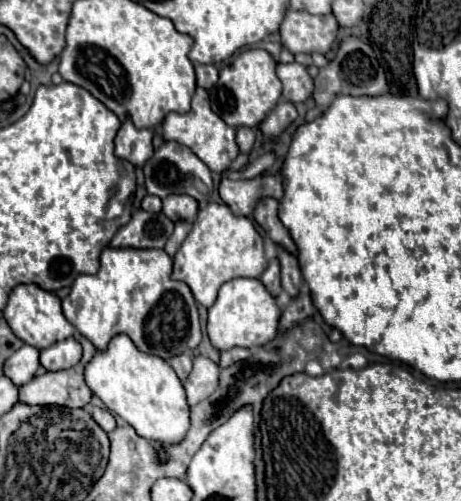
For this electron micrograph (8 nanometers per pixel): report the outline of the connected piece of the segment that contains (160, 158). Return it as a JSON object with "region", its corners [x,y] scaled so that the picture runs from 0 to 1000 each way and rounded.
{"region":[[[358,281],[358,289],[345,293],[336,301],[336,309],[315,325],[310,345],[315,345],[319,385],[341,389],[349,397],[358,397],[362,389],[401,385],[401,389],[423,393],[440,409],[449,401],[449,393],[462,385],[462,353],[458,353],[453,333],[410,293],[401,293],[384,281]]]}

